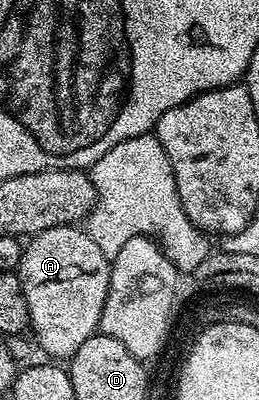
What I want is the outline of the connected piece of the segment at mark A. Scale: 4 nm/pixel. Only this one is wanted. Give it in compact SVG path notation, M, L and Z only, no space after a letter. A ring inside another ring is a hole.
M77 225L53 226L44 232L33 235L25 243L22 251L22 263L17 268L17 276L24 288L24 300L28 304L28 316L30 317L29 329L34 330L34 338L42 345L46 354L51 354L54 360L69 360L98 330L100 316L104 312L104 300L108 296L108 284L110 283L111 259L96 248L96 240L86 235L85 229Z

